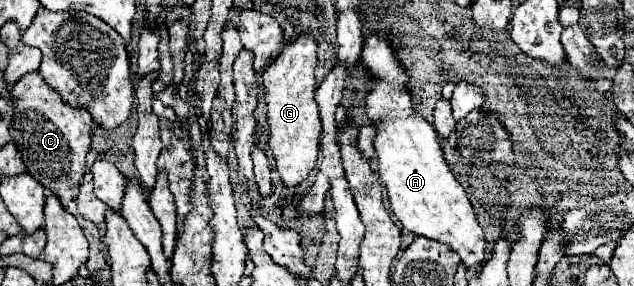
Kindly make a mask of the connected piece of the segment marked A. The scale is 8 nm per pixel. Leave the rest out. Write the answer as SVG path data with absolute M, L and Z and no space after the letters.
M373 33L365 41L363 59L365 59L369 75L373 77L373 87L371 87L371 93L367 97L365 111L371 119L371 123L377 127L377 137L375 137L377 167L379 167L379 177L385 181L389 205L391 205L395 217L401 221L401 225L407 231L449 245L455 253L461 255L461 261L463 261L463 265L467 265L467 269L479 269L485 261L483 231L477 223L477 217L475 217L473 207L465 195L465 189L457 183L457 179L453 177L453 173L449 171L449 167L443 159L443 151L437 143L437 133L435 133L433 125L427 123L423 117L419 117L411 107L411 97L405 91L405 87L407 87L405 69L401 69L399 61L395 59L395 51L391 49L391 45L383 37L379 37L377 33Z

